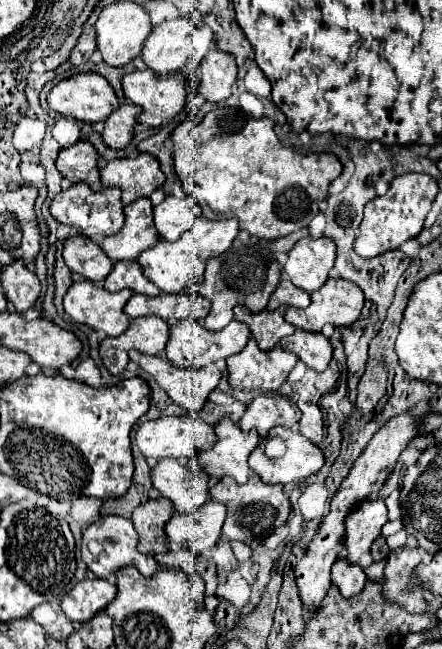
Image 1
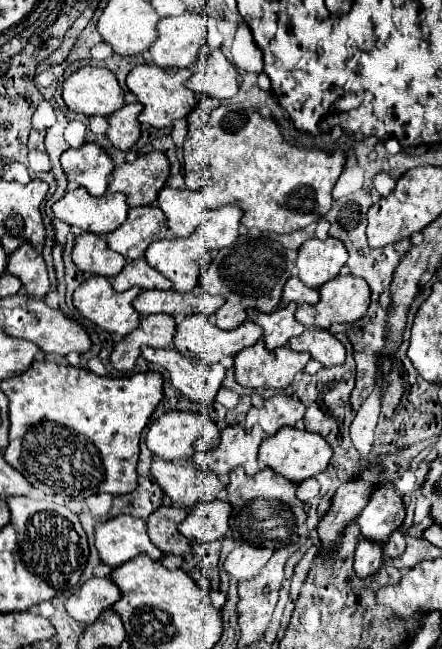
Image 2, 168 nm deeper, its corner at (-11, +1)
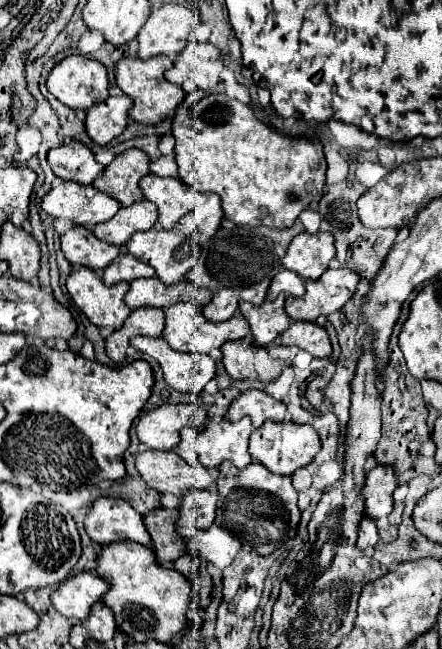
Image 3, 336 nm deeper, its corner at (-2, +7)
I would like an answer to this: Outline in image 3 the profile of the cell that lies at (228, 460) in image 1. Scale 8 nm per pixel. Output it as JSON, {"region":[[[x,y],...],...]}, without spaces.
{"region":[[[242,418],[238,422],[222,420],[210,422],[202,432],[192,438],[188,452],[182,450],[182,458],[190,464],[198,460],[204,468],[216,468],[224,460],[234,462],[238,468],[244,468],[252,462],[248,454],[248,438],[252,434],[250,418]]]}

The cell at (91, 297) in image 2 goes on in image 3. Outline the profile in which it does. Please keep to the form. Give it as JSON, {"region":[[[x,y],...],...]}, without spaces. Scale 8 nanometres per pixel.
{"region":[[[78,268],[68,276],[66,288],[76,306],[96,326],[118,330],[130,314],[130,308],[122,300],[128,292],[128,282],[106,286],[94,270]]]}

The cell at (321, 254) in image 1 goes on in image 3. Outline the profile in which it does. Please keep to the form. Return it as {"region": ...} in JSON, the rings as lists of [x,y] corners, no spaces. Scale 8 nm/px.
{"region":[[[302,232],[290,242],[282,264],[284,268],[296,272],[302,280],[318,280],[332,258],[334,238],[330,232]]]}

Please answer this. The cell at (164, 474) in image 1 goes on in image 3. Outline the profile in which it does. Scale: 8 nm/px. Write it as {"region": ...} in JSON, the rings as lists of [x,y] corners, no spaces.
{"region":[[[144,450],[136,456],[136,470],[144,482],[156,492],[176,494],[184,498],[186,490],[206,488],[214,476],[204,466],[192,466],[174,450]]]}

